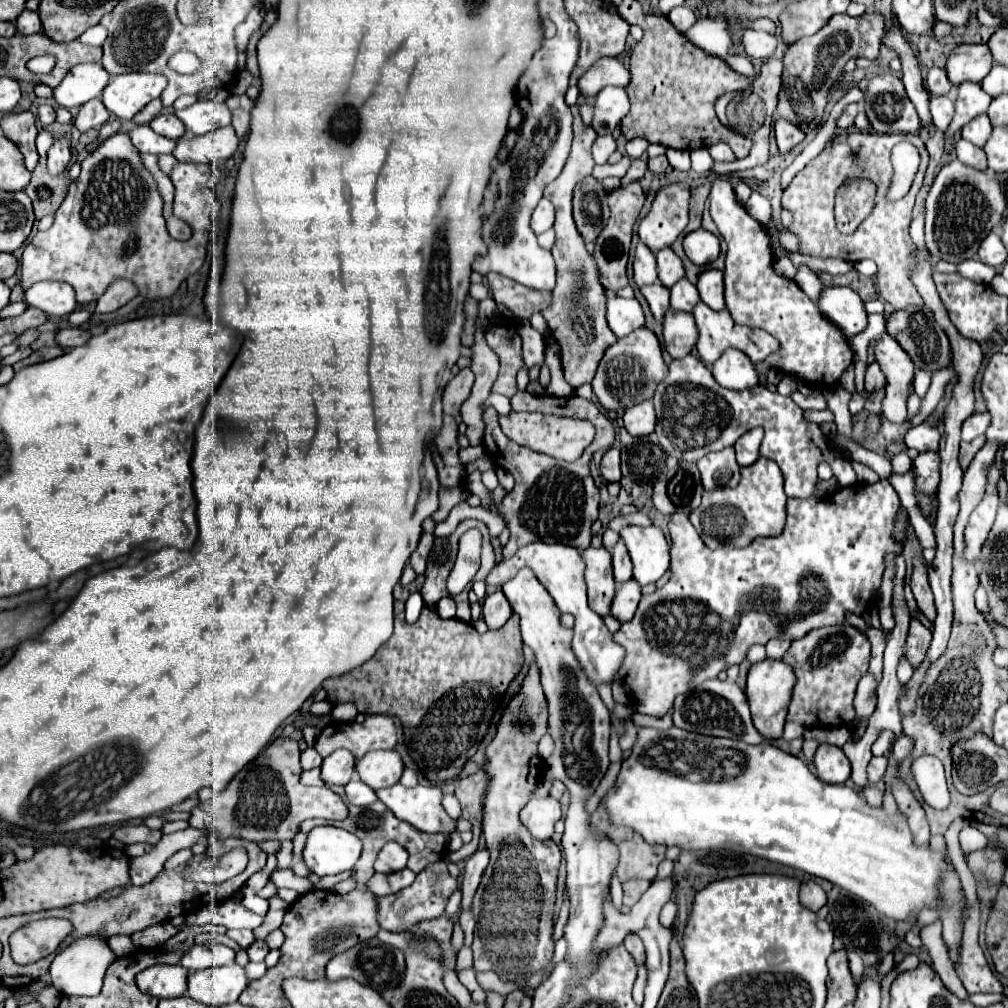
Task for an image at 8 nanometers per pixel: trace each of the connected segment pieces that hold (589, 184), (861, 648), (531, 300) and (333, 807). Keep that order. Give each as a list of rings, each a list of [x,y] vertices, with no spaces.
[[[592,175],[574,187],[574,221],[586,243],[594,241],[608,223],[610,211],[606,195],[602,183]]]
[[[848,623],[810,631],[802,639],[792,641],[784,661],[794,669],[798,679],[792,693],[788,721],[800,723],[802,727],[838,727],[852,723],[856,685],[868,671],[870,661],[870,641],[862,631]]]
[[[488,273],[488,283],[494,301],[504,303],[516,317],[532,317],[536,311],[544,311],[552,303],[552,291],[536,291],[514,283],[498,273]]]
[[[278,737],[272,745],[266,747],[264,753],[260,753],[240,773],[236,773],[236,777],[228,783],[228,787],[224,791],[216,793],[208,787],[202,789],[198,793],[200,805],[192,809],[190,825],[198,827],[198,829],[212,829],[218,833],[220,839],[236,835],[236,837],[260,843],[264,839],[294,839],[294,835],[298,833],[298,825],[310,817],[322,817],[328,821],[342,821],[348,817],[348,807],[334,791],[330,791],[328,787],[304,787],[300,783],[300,773],[302,773],[302,769],[300,769],[298,741]]]

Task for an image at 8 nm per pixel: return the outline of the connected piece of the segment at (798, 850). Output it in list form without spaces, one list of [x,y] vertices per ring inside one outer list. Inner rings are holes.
[[[638,727],[638,739],[632,747],[630,757],[622,763],[622,769],[616,777],[616,787],[610,789],[602,799],[600,805],[606,807],[610,823],[616,827],[632,827],[636,833],[640,833],[646,843],[650,845],[666,845],[666,847],[680,847],[686,851],[698,851],[698,849],[730,849],[736,853],[748,853],[748,855],[756,855],[756,857],[764,857],[800,871],[806,871],[810,875],[828,879],[830,883],[840,885],[842,889],[862,897],[864,901],[868,901],[870,905],[876,907],[876,911],[880,915],[886,915],[894,921],[906,919],[912,913],[920,913],[922,907],[934,907],[938,909],[938,883],[942,873],[948,869],[948,865],[944,863],[944,859],[940,859],[940,855],[936,855],[934,851],[930,851],[928,845],[924,847],[916,847],[912,841],[912,833],[906,825],[906,817],[898,811],[896,815],[888,817],[886,811],[880,807],[870,807],[866,803],[866,799],[856,791],[850,789],[846,785],[830,785],[830,783],[822,783],[804,761],[800,761],[798,757],[778,749],[772,743],[760,743],[760,745],[748,745],[744,741],[734,741],[734,739],[720,739],[720,737],[708,737],[708,735],[700,735],[700,733],[688,733],[684,729],[678,727],[670,727],[670,729],[652,729],[652,727]]]

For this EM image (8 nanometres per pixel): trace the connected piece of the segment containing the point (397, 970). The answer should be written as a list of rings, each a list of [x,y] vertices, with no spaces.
[[[376,937],[374,939],[368,939],[364,943],[358,943],[352,949],[336,955],[326,965],[326,977],[330,981],[338,981],[338,979],[350,977],[350,979],[356,979],[362,985],[374,987],[376,991],[384,991],[384,989],[390,989],[390,987],[400,985],[400,981],[404,977],[404,971],[406,971],[404,953],[398,947],[392,947],[392,945],[386,945],[386,943],[378,941]]]

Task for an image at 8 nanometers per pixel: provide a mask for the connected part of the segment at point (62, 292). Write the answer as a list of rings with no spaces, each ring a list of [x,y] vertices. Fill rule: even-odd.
[[[40,281],[24,293],[24,299],[30,307],[42,309],[44,313],[56,317],[70,315],[76,309],[74,289],[62,281]]]

